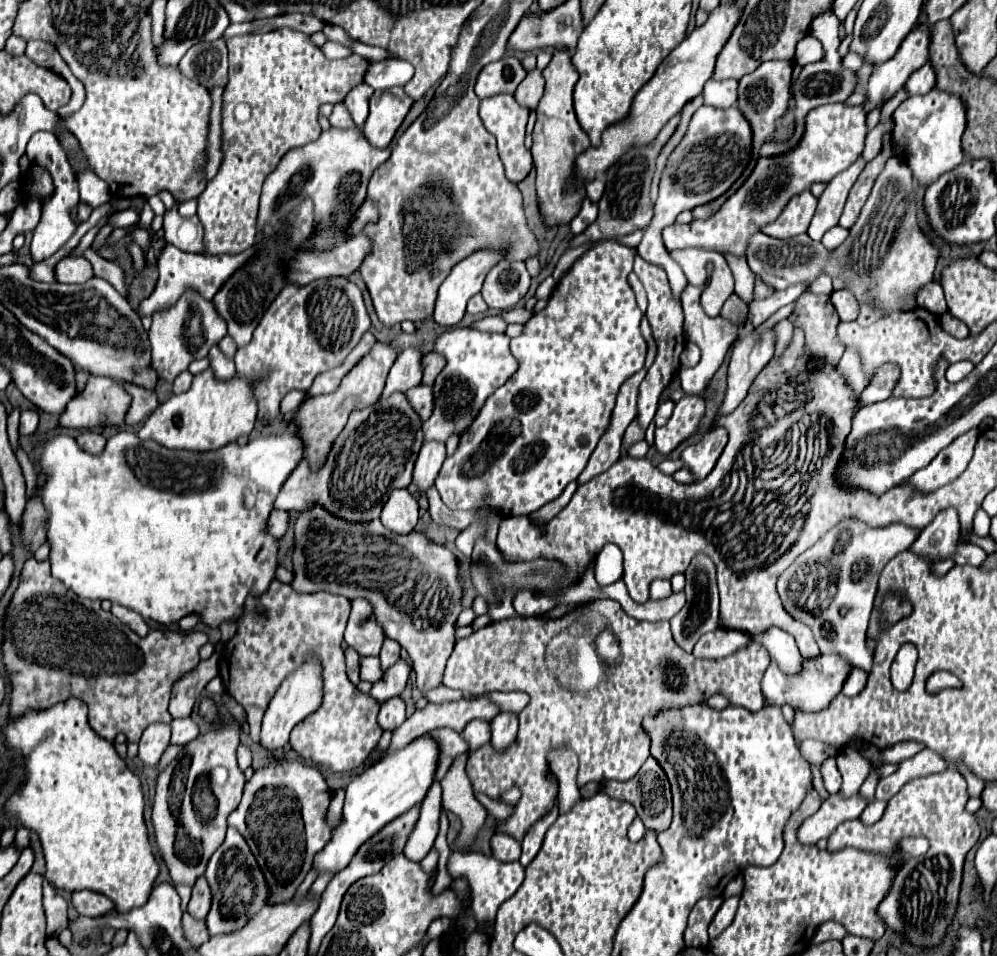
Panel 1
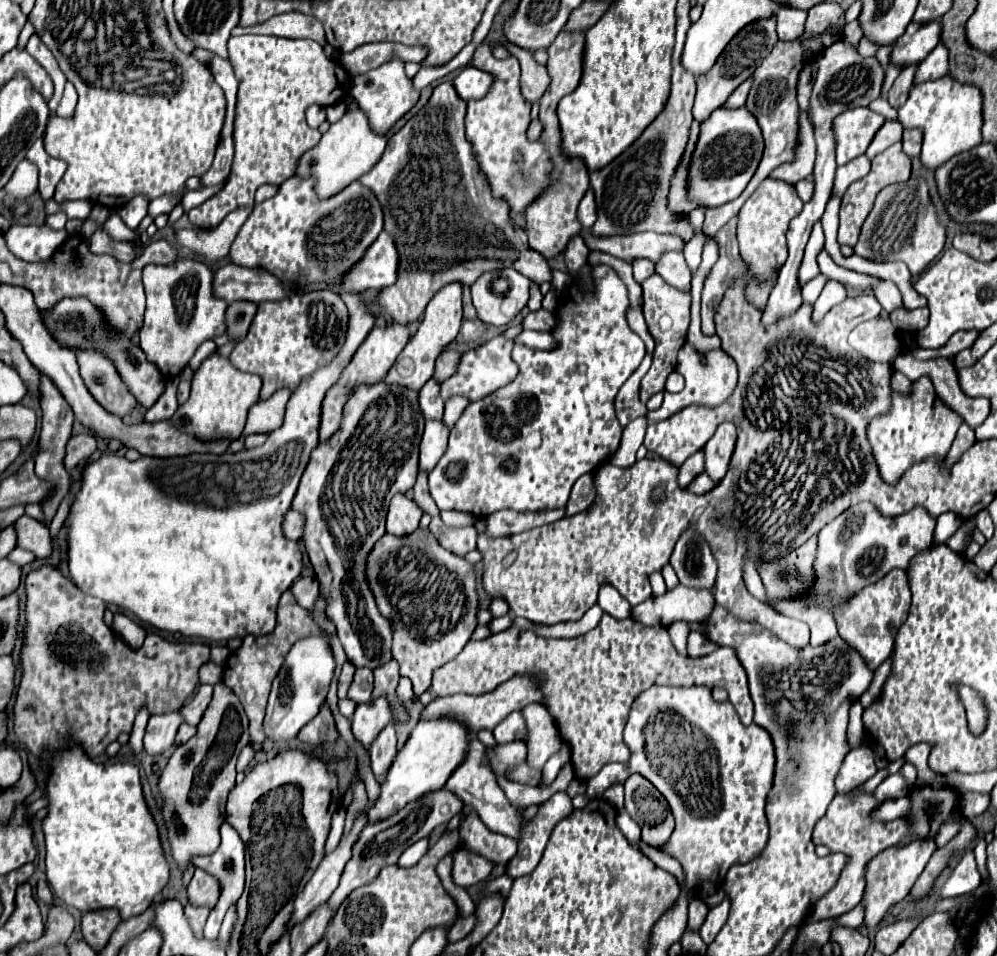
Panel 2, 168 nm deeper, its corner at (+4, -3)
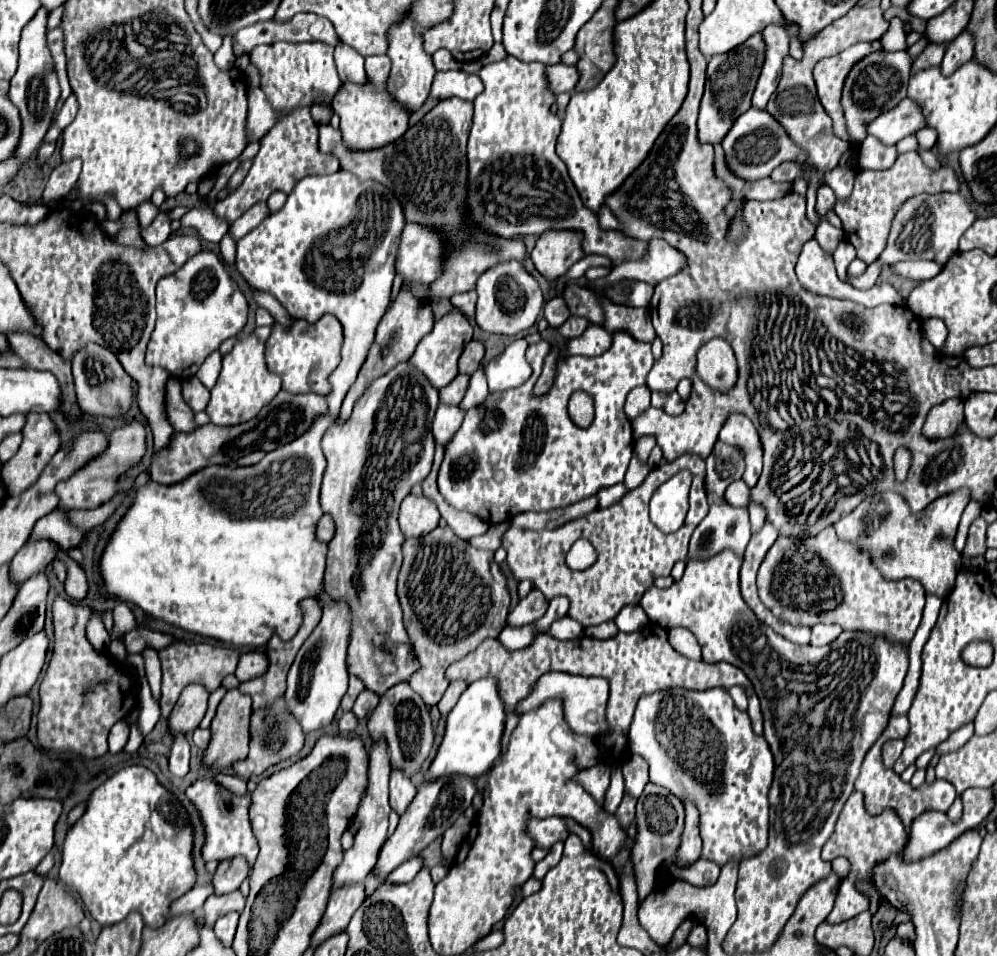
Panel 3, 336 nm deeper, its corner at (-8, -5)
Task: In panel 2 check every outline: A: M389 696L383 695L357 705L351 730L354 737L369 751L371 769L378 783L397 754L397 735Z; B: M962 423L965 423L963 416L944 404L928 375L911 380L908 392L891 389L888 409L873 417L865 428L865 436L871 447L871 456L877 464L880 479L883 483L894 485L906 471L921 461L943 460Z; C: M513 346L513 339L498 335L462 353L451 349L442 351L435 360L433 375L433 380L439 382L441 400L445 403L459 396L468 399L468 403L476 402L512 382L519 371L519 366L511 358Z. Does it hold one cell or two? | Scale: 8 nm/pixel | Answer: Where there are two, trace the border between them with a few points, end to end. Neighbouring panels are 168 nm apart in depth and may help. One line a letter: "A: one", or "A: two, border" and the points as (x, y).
A: two, border (392, 723), (388, 722), (372, 738), (368, 749)
B: one
C: two, border (461, 353), (452, 374), (439, 382)

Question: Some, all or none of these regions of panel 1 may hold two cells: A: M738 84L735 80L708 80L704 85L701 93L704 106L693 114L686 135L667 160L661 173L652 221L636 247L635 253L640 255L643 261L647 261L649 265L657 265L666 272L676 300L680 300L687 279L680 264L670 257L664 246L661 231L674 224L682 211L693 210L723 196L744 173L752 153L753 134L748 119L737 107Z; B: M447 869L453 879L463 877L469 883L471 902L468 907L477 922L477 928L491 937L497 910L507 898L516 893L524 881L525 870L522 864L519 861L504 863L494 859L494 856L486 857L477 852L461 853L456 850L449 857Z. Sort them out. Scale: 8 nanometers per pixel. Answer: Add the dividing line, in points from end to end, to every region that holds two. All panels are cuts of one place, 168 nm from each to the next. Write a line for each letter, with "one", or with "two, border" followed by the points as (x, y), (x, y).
A: two, border (704, 106), (711, 105), (718, 108), (736, 106)
B: one

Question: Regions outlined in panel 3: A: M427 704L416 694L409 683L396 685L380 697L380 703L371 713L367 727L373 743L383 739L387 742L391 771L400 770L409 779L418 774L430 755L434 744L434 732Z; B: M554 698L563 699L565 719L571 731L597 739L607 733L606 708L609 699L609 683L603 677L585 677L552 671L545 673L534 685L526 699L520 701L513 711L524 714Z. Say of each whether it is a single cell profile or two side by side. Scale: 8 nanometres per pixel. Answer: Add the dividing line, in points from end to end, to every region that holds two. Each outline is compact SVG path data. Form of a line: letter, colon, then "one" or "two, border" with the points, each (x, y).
A: one
B: one

